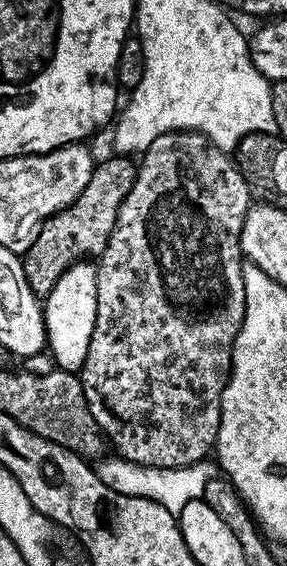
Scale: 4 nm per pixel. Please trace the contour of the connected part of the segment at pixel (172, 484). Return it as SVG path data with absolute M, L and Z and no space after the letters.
M120 456L109 457L104 457L95 466L99 480L103 480L103 484L107 484L107 488L111 488L123 496L152 498L155 504L167 508L167 512L171 512L175 516L180 516L183 508L187 508L187 504L191 504L191 500L203 498L205 487L219 474L218 467L209 460L196 462L190 466L163 468L162 466L135 464Z

